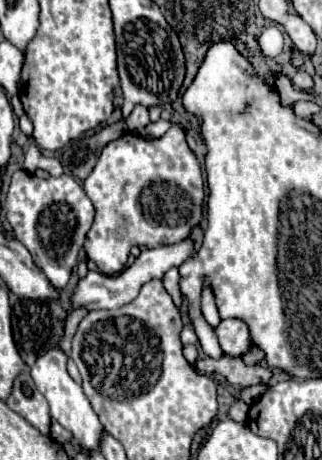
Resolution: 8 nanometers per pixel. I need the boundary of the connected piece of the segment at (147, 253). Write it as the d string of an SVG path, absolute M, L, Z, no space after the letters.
M183 239L175 245L163 245L163 247L155 247L155 249L143 249L141 255L135 259L135 263L131 267L127 267L125 271L121 271L119 275L103 275L99 271L89 271L87 277L83 277L75 289L73 295L73 305L87 305L89 311L93 309L117 309L121 305L127 305L129 301L133 301L139 293L139 289L151 281L151 279L163 279L163 275L171 269L171 267L179 267L185 259L189 259L193 253L193 239Z

